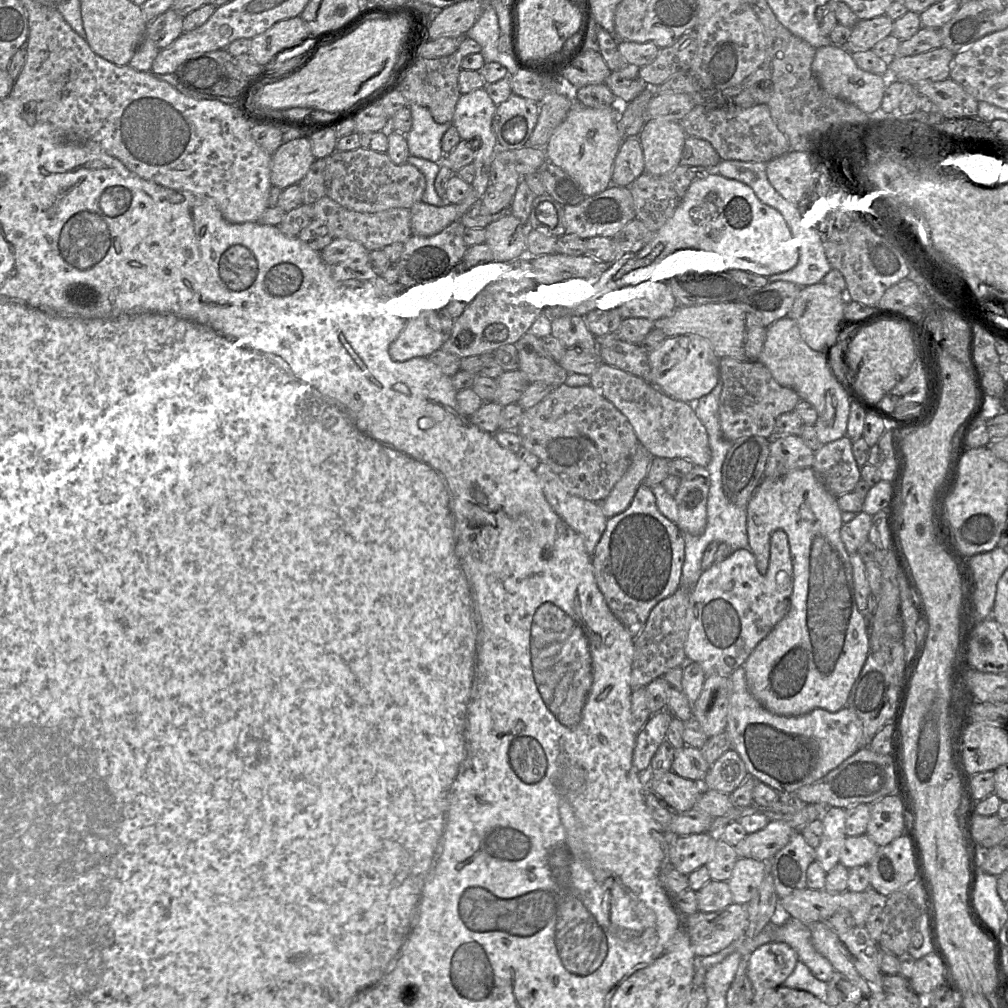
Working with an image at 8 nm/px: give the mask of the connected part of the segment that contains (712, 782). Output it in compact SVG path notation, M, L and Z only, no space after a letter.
M730 749L722 754L710 767L703 782L704 790L715 790L730 794L749 776L739 754Z

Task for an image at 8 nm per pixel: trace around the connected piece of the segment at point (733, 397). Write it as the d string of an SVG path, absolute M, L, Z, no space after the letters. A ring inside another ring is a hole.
M720 358L719 374L723 380L719 402L720 425L724 437L730 442L750 436L771 440L775 436L777 418L786 412L794 411L800 400L794 390L781 386L770 371L757 360Z

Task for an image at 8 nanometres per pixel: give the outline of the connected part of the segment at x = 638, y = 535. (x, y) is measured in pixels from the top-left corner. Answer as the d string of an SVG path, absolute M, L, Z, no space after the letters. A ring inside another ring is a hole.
M642 483L629 507L609 519L592 555L594 576L611 612L636 638L651 610L681 586L685 542L676 523L658 509L652 489Z

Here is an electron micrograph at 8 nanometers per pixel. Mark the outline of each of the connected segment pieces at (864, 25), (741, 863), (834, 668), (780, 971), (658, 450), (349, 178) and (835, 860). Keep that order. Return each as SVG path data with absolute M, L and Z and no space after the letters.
M886 15L858 21L851 29L848 51L850 53L871 51L879 41L891 35L893 22Z
M738 858L727 881L734 903L747 904L756 894L767 872L768 863L765 861Z
M813 468L793 470L780 478L763 478L747 504L747 535L751 552L756 559L757 569L761 574L768 570L770 559L770 537L776 530L783 530L789 541L791 560L793 565L793 591L789 597L789 611L780 620L770 633L762 639L752 651L746 662L742 665L745 670L746 683L750 693L770 712L783 716L800 716L820 708L829 712L838 712L847 704L852 686L859 677L859 674L870 653L869 622L868 616L858 609L855 597L855 586L853 578L853 567L850 554L847 552L841 539L840 530L843 525L842 511L837 503L837 496L832 494L820 481Z
M769 942L756 948L749 957L748 978L755 990L782 986L798 961L796 951L784 942Z
M602 362L591 373L590 386L611 402L631 423L640 445L653 457L682 458L707 467L711 449L705 426L690 404L666 395L643 378Z
M359 147L337 151L326 160L326 195L340 205L358 212L379 212L390 208L408 208L422 201L426 188L424 174L410 163L395 164L387 155Z
M828 807L821 817L823 834L818 847L815 848L816 859L823 870L828 873L839 863L845 839L845 810L840 807Z

